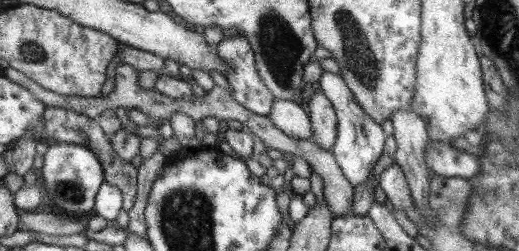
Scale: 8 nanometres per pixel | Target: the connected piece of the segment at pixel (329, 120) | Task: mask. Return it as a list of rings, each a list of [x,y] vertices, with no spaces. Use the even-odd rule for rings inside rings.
[[[321,90],[311,95],[308,104],[313,128],[311,140],[321,149],[331,150],[337,137],[337,117],[333,105]]]

